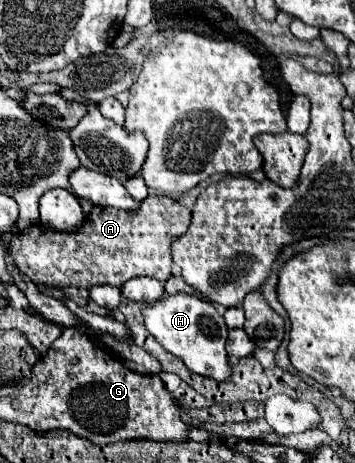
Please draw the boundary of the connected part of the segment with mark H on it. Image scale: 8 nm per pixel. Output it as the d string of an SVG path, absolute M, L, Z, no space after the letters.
M193 294L165 296L163 300L157 300L155 304L143 308L143 320L151 336L173 356L181 358L191 372L215 380L227 380L231 376L231 366L225 352L227 326L211 302Z

